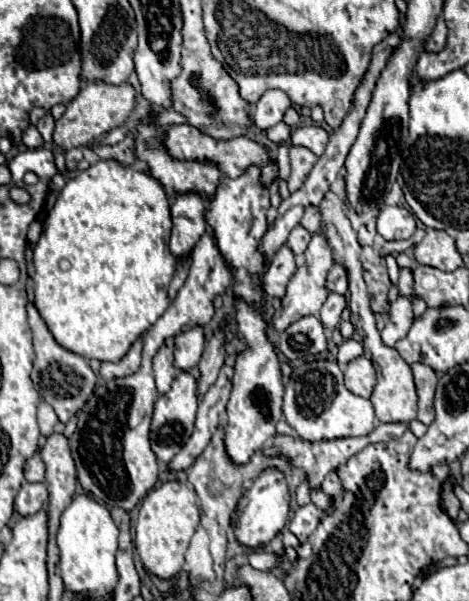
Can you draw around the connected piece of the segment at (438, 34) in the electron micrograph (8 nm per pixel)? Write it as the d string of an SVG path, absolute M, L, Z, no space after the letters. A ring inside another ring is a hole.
M439 16L439 22L435 24L435 30L433 30L431 38L427 40L425 50L427 52L439 52L439 50L445 48L445 44L447 44L447 26L443 22L443 16Z

